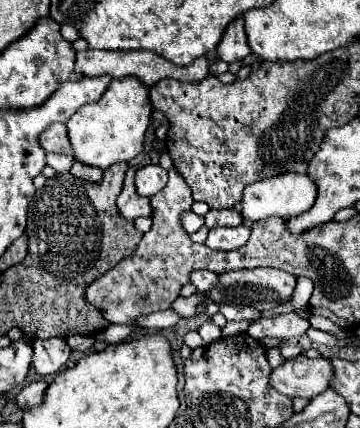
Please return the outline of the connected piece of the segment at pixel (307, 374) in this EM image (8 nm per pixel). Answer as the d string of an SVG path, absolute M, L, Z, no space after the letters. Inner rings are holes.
M300 355L296 359L286 361L282 367L274 369L270 385L280 393L290 395L292 399L304 397L310 401L330 387L332 377L334 367L330 359L308 359L306 355Z

